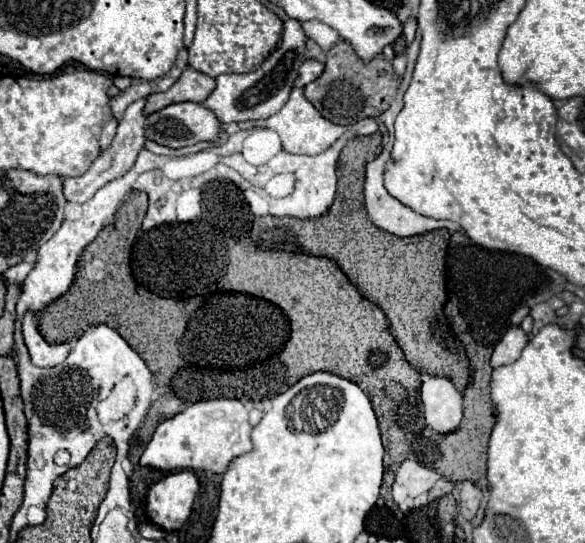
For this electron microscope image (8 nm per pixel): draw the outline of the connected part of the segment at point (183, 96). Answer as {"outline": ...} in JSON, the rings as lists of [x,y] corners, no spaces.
{"outline":[[[188,66],[170,90],[148,96],[146,106],[144,106],[144,116],[150,116],[158,112],[160,108],[166,108],[168,104],[174,104],[174,102],[204,102],[210,96],[214,86],[216,82],[212,78]]]}

